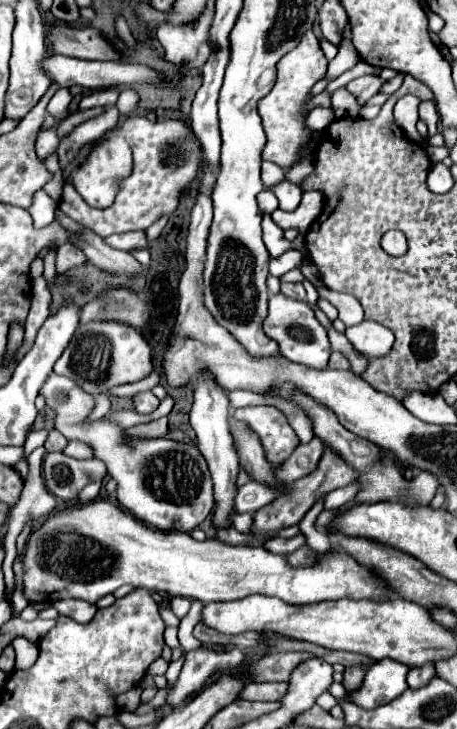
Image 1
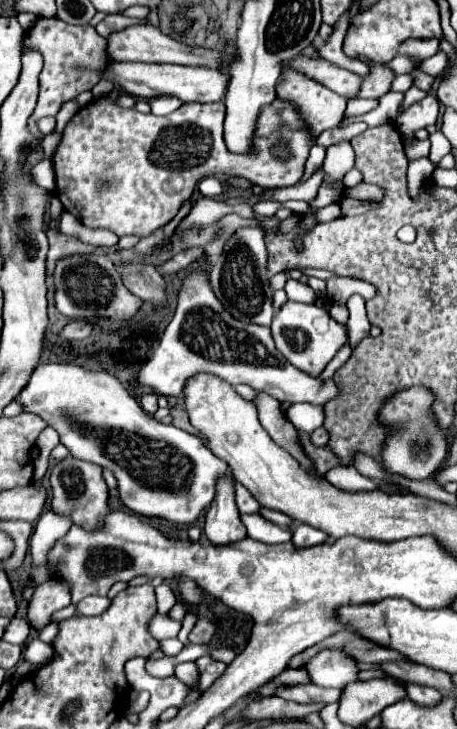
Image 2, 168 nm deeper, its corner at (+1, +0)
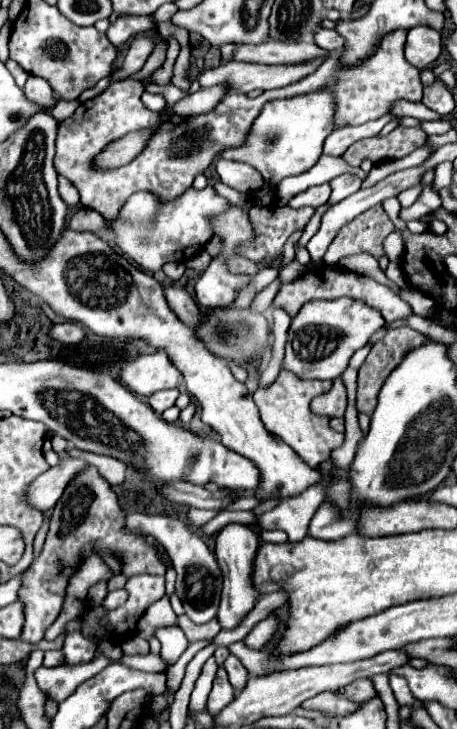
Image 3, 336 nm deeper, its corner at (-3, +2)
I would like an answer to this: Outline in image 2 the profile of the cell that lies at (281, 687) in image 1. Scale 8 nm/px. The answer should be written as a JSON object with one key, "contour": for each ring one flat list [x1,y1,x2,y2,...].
{"contour":[[292,684,292,688,276,688,274,696,284,698,284,700,292,700,298,704,330,704,330,702,338,702,340,698,340,690,338,688,318,688,312,684]]}

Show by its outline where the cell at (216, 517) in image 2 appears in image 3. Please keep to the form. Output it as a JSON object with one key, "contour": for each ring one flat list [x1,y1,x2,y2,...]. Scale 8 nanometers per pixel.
{"contour":[[228,524,218,532,216,558,224,572,224,588,222,588,222,600,220,600,216,618,218,618,220,626,226,630,240,626,240,622,244,620,244,614,248,614,248,610,252,610,252,606,256,606,258,590,252,588,252,570,254,570,256,550,258,550,258,536,248,526]]}

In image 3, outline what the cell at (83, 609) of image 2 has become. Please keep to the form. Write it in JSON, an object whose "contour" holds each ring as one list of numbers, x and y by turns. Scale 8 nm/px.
{"contour":[[114,590,114,592,110,592,110,594,104,598,104,608,114,610,114,608,122,606,122,604,126,602,126,598,128,598,128,592,126,592,126,590]]}

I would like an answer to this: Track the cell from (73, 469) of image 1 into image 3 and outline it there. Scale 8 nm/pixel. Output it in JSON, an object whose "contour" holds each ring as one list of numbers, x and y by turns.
{"contour":[[88,466,66,488,64,498,60,498,60,502,54,506,50,530,40,556,22,574,22,586,18,590,18,600,24,602,24,630,20,634,22,640,32,644,40,642,46,628,58,618,60,606,64,604,68,578,72,578,72,574,82,564,82,552,88,544,94,544,94,552,98,554,116,556,120,560,124,576,134,576,140,572,164,576,166,564,158,558,158,550,142,536,124,532,125,515,110,484,98,474,94,466]]}

